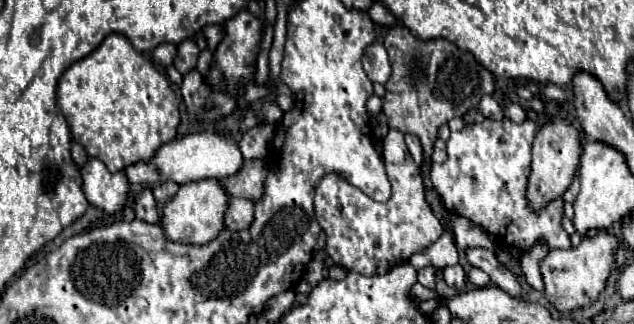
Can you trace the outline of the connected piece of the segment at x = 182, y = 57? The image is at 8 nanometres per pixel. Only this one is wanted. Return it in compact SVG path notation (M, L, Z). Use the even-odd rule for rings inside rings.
M188 40L188 42L182 42L178 46L178 50L180 52L178 52L176 60L174 60L174 66L176 66L176 70L180 74L188 74L190 70L196 68L196 58L200 56L200 48L196 46L194 40Z

